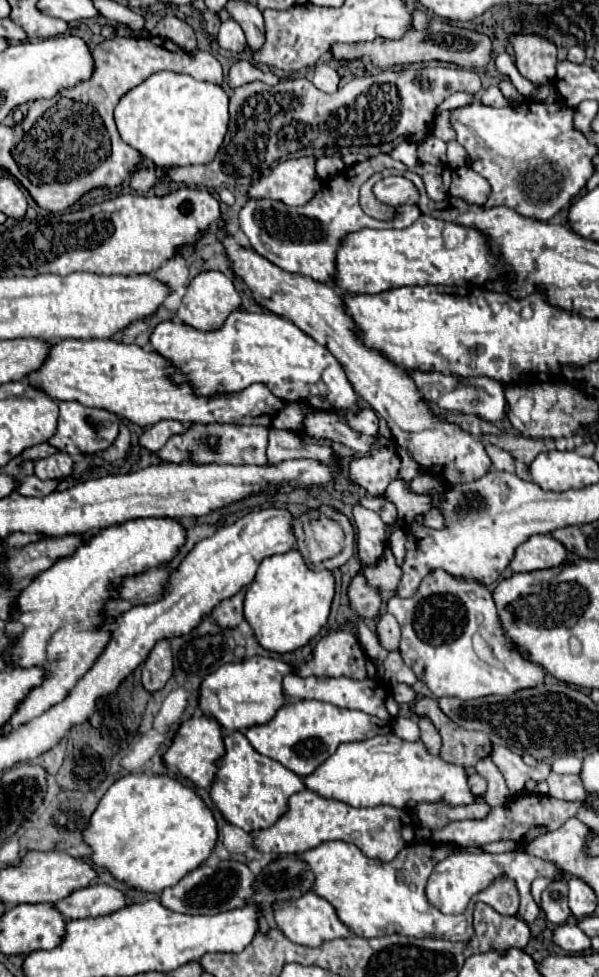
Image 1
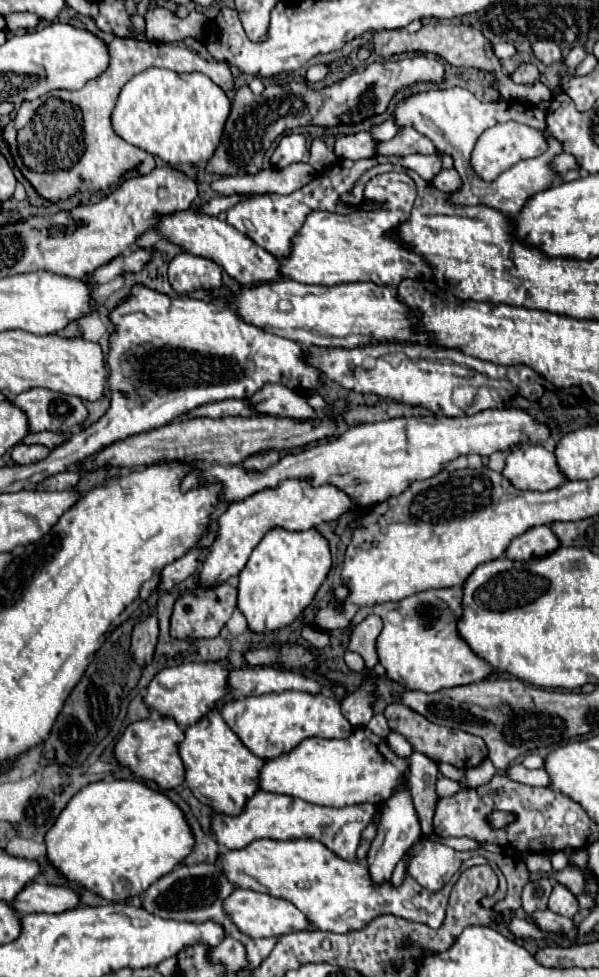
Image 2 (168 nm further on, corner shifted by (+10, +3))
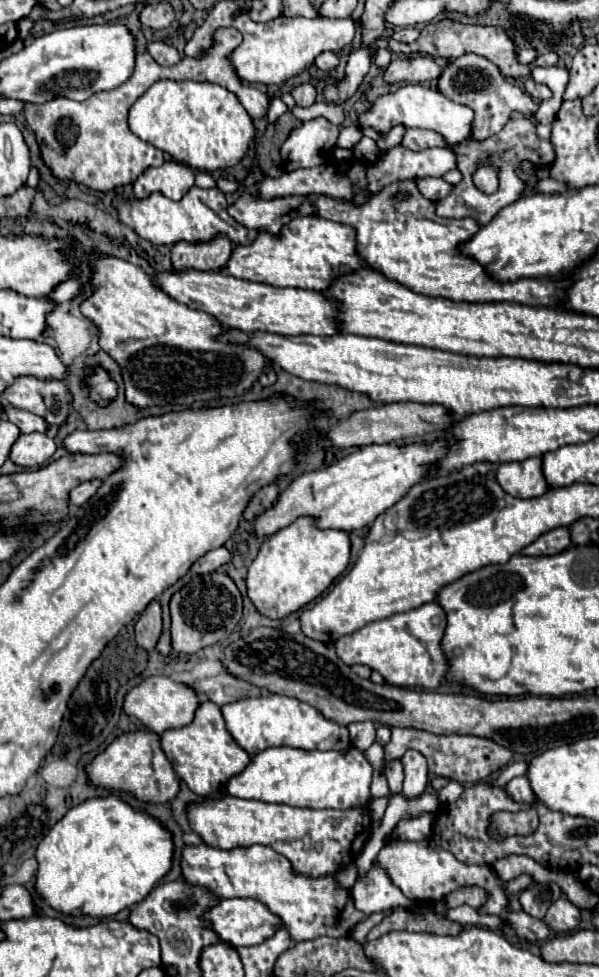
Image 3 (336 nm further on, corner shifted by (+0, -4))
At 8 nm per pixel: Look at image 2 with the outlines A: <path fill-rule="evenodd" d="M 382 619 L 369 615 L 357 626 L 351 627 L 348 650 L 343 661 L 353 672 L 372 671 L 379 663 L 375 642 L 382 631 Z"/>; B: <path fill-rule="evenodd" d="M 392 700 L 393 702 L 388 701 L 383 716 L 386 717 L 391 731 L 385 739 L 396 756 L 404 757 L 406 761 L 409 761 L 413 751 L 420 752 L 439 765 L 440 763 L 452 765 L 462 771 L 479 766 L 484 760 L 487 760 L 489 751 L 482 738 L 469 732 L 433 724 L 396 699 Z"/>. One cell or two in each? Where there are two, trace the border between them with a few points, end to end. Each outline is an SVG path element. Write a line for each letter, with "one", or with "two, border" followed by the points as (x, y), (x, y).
A: two, border (348, 650), (355, 651), (363, 659), (366, 670)
B: two, border (391, 731), (398, 732), (413, 750)

